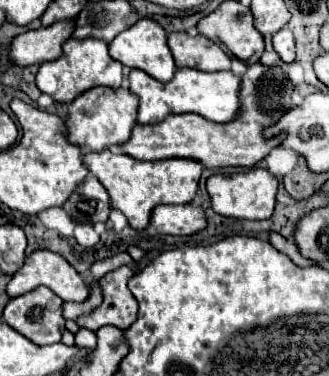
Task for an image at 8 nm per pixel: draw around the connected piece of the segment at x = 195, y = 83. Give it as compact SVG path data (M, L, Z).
M178 68L174 78L166 84L150 78L142 70L132 70L128 78L130 78L130 92L134 92L140 98L138 124L154 124L166 118L168 114L186 114L186 112L200 114L202 118L216 124L226 124L232 122L240 112L238 92L242 78L234 76L232 72L208 74L194 68Z

